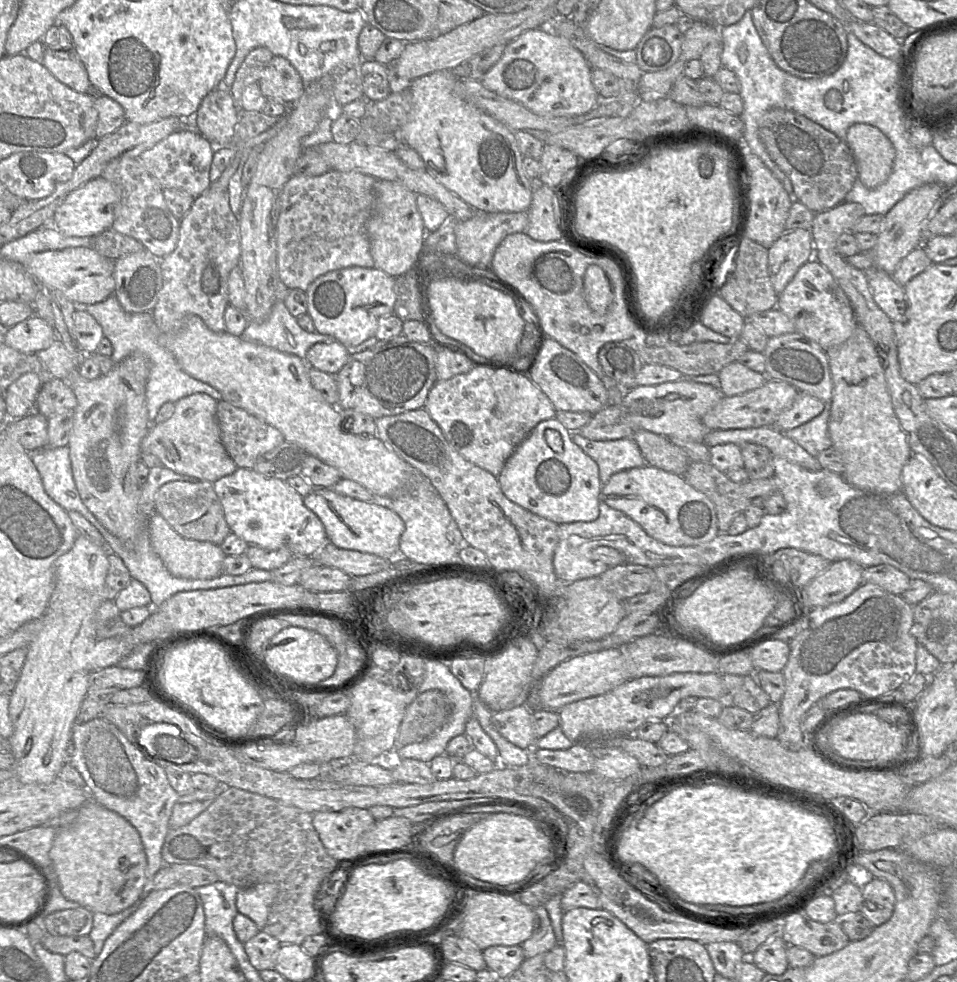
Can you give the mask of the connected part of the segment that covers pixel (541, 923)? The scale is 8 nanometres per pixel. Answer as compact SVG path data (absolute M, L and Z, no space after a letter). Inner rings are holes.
M538 906L533 909L534 928L532 934L520 945L525 959L551 950L557 945L554 930L545 906Z

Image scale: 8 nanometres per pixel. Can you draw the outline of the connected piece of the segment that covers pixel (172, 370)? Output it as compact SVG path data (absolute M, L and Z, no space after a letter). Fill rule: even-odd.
M114 295L87 305L86 311L101 325L104 336L110 340L113 348L111 359L115 364L133 353L141 353L148 360L150 373L146 383L146 405L150 423L153 424L160 407L166 402L176 403L195 393L205 393L218 402L222 400L222 395L216 388L187 374L174 355L159 343L159 335L162 332L154 322L151 312L126 312Z

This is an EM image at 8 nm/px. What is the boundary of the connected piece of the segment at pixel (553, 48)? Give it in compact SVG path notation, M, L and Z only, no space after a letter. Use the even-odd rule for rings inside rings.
M547 28L527 30L509 42L502 57L484 75L481 82L489 90L542 116L577 116L588 113L602 98L591 81L592 68L586 57L568 40Z

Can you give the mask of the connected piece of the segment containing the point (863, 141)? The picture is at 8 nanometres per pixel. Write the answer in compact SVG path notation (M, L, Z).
M855 123L847 130L846 144L865 187L874 189L886 182L893 169L895 149L881 130L867 123Z

